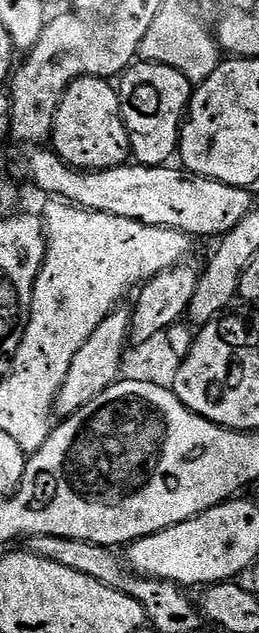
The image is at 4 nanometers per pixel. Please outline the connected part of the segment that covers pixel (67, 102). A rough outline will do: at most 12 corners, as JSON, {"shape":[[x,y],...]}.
{"shape":[[111,81],[62,96],[51,149],[74,170],[109,170],[132,145]]}

